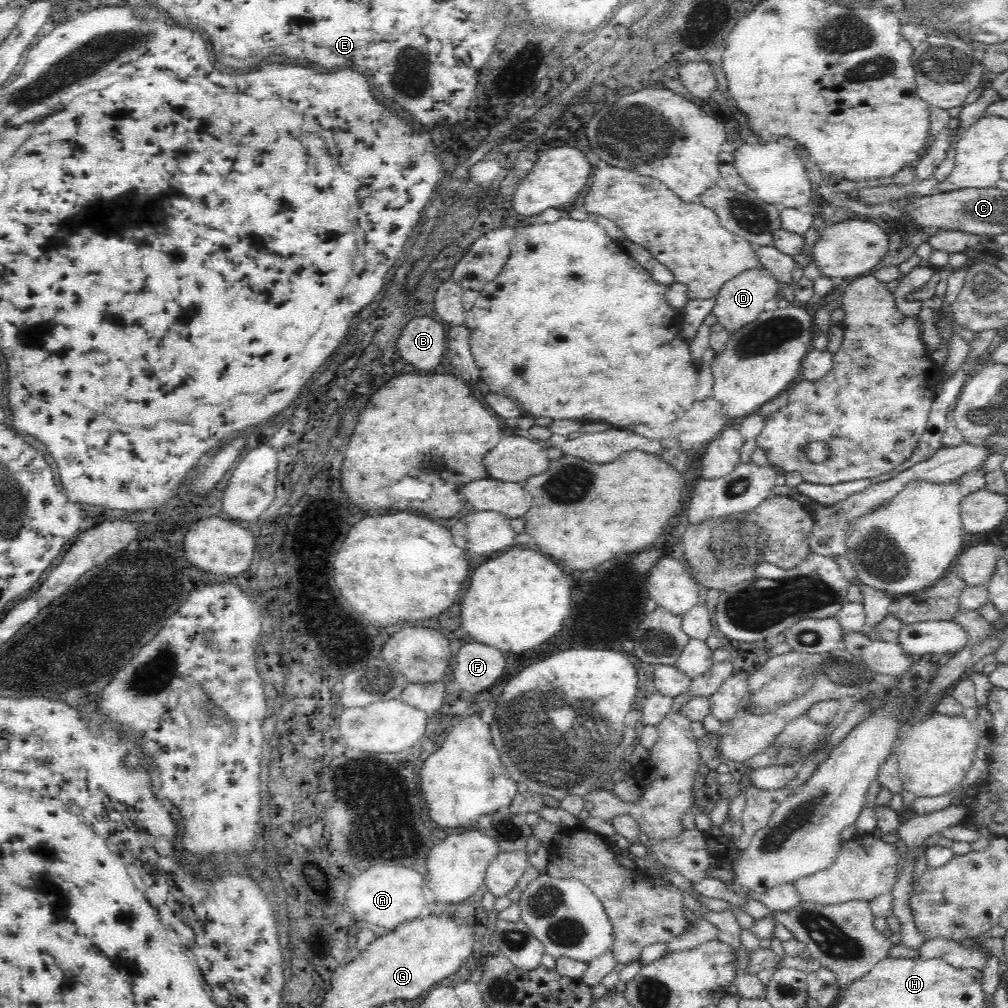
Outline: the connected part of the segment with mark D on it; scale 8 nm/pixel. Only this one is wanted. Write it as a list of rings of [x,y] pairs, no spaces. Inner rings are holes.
[[[766,267],[746,269],[744,272],[738,273],[738,276],[727,280],[715,296],[716,306],[713,308],[713,313],[717,316],[717,322],[728,329],[730,334],[753,323],[757,316],[764,312],[766,303],[776,296],[780,286],[783,285]]]

